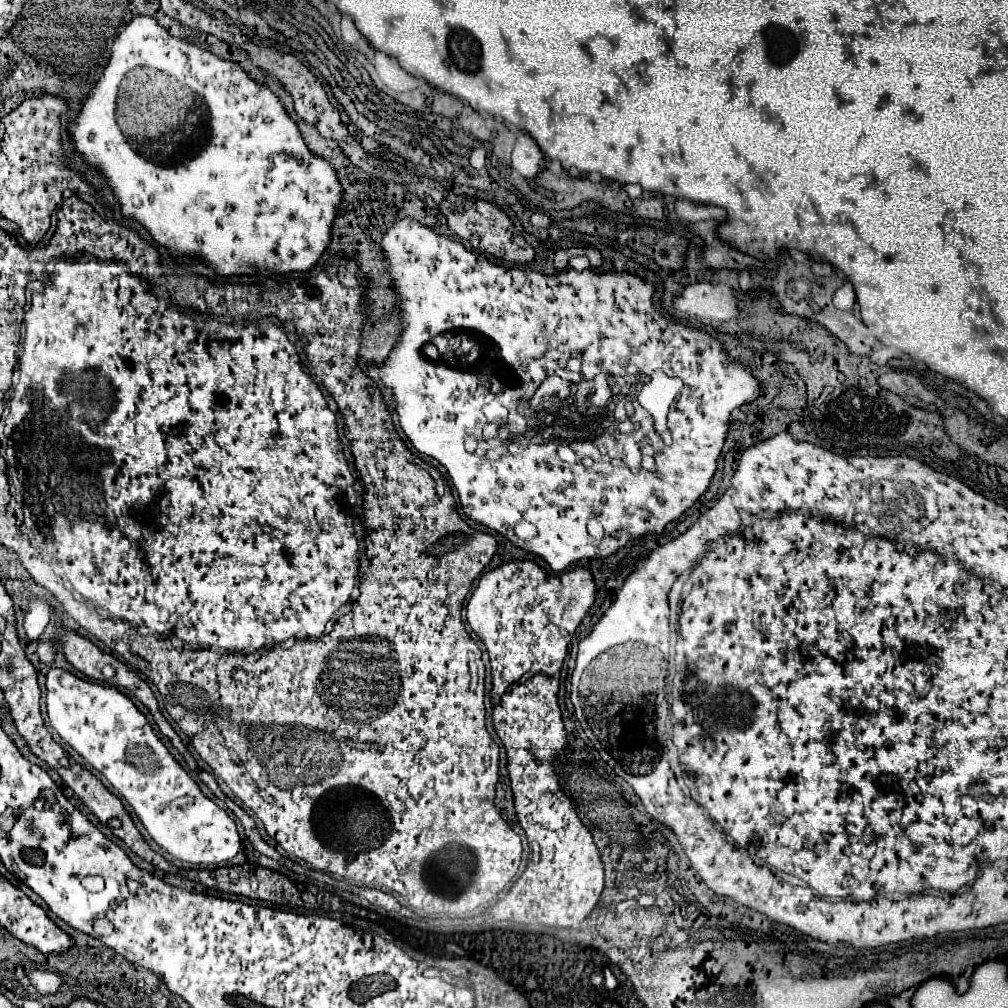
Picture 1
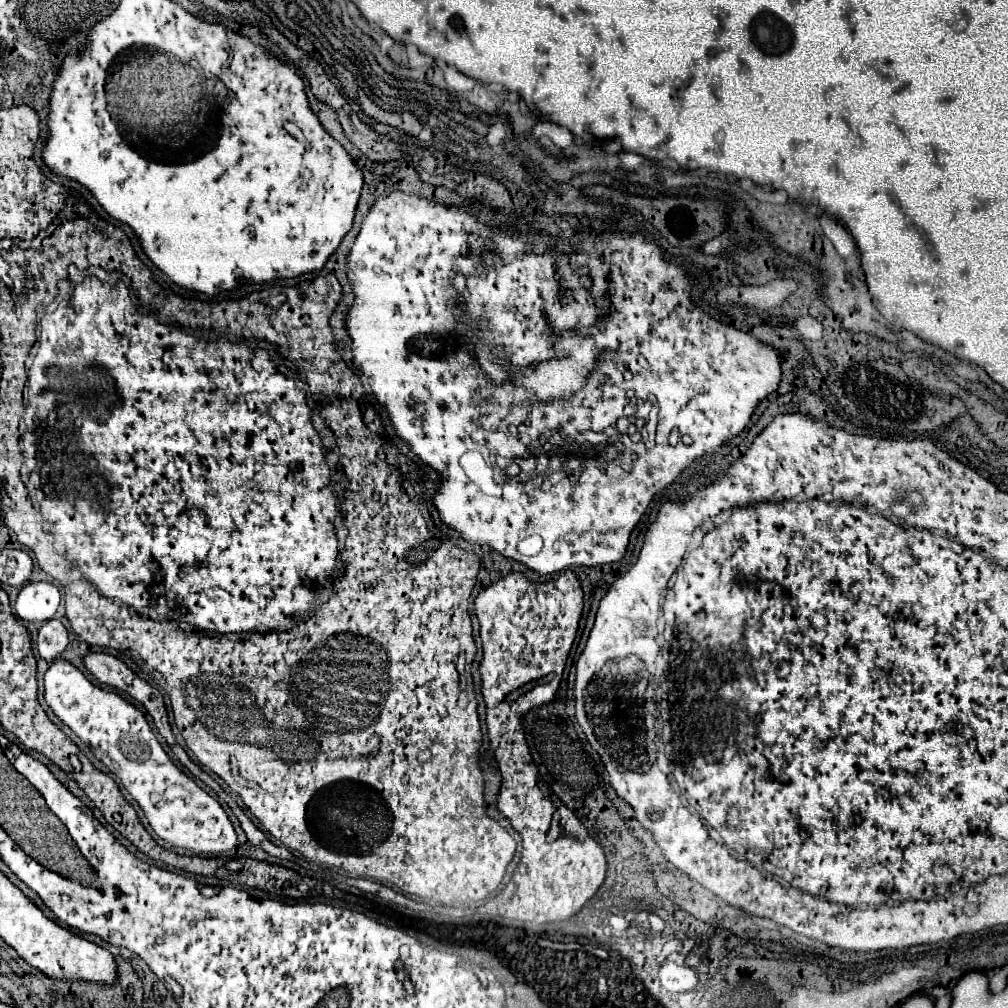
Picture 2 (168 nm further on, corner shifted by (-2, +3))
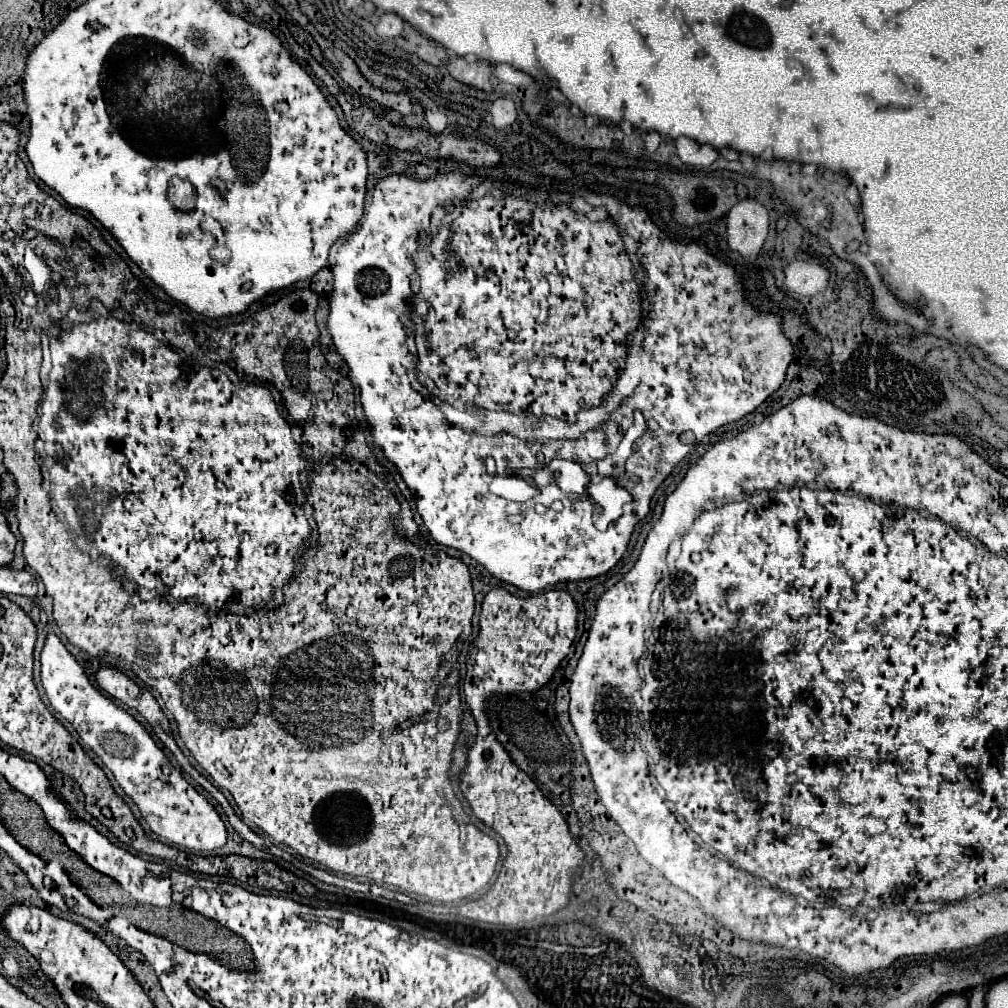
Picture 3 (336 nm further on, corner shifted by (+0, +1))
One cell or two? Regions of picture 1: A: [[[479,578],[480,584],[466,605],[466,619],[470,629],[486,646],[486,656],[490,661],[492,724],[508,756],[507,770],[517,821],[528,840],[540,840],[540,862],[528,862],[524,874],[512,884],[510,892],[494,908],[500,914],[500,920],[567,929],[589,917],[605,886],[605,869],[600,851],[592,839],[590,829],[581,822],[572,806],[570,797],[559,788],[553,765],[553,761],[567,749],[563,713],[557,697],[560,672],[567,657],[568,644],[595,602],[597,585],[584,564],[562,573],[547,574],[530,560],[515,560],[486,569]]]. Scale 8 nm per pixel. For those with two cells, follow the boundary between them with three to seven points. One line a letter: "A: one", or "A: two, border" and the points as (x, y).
A: one

